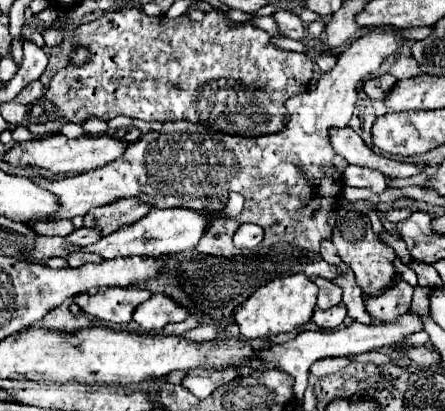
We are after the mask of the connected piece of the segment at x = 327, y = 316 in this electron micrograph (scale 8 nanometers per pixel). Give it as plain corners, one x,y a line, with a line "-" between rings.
342,302
330,310
316,310
312,316
312,320
322,328
338,328
344,318
346,318
346,306

